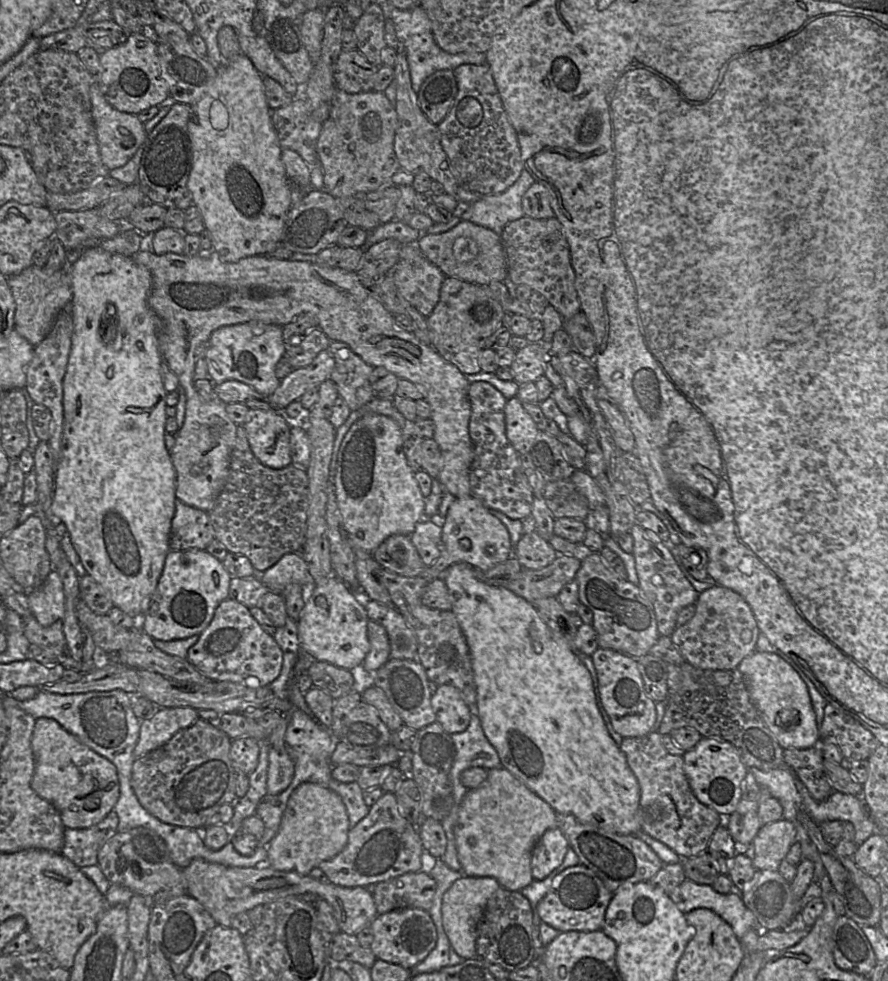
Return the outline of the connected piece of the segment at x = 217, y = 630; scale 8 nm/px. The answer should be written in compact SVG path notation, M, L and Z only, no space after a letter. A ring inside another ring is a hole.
M227 598L218 605L207 628L189 648L186 659L210 680L264 687L279 676L283 653L273 636L265 632L251 615L249 608Z

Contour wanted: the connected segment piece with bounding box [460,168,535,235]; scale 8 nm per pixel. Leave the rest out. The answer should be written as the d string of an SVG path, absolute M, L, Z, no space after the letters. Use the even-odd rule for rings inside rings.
M524 168L519 178L505 191L479 196L460 218L487 227L500 235L505 225L525 215L522 197L534 181L531 173Z

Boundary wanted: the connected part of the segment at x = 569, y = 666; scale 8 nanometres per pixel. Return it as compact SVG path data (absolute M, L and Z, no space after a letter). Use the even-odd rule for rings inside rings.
M456 563L441 572L441 578L452 597L452 609L469 647L474 682L477 691L476 713L487 740L496 749L502 767L522 781L528 788L545 800L556 813L574 816L578 821L590 824L620 835L634 835L641 831L641 813L639 808L640 789L638 781L631 771L624 753L610 736L603 717L596 704L593 681L589 670L583 664L579 653L572 651L566 642L554 633L541 619L532 603L502 586L493 586L478 580L473 568L466 563Z

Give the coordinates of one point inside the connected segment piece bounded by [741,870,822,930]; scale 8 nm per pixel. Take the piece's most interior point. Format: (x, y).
(769, 896)

